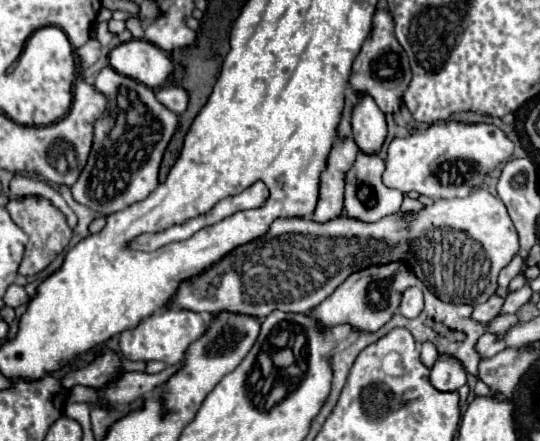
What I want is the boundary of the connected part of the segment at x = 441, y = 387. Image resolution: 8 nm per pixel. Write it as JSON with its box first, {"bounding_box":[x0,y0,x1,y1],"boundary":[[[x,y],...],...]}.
{"bounding_box":[430,356,466,392],"boundary":[[[440,356],[430,372],[430,384],[438,392],[456,392],[466,384],[466,372],[458,360]]]}

